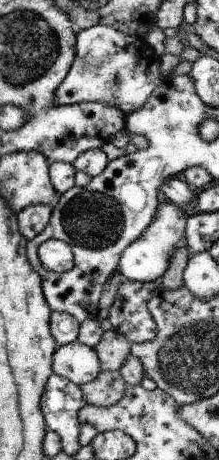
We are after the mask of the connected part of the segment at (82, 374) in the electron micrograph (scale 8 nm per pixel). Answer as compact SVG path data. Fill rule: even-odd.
M74 341L58 347L54 353L53 370L54 375L66 377L81 386L99 375L102 362L96 349Z

